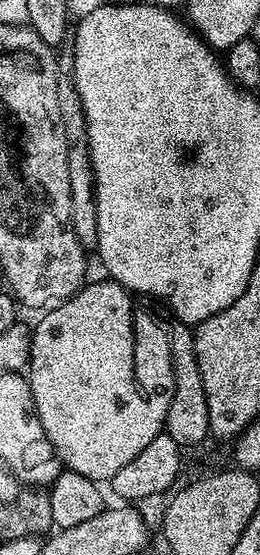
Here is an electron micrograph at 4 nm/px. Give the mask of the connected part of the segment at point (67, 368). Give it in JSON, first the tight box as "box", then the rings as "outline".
{"box":[26,280,174,484],"outline":[[[103,280],[104,282],[89,281],[84,284],[72,298],[68,298],[58,307],[54,307],[43,315],[40,323],[34,326],[32,331],[31,354],[28,358],[26,367],[26,377],[28,387],[32,390],[32,399],[34,400],[35,415],[39,418],[50,444],[56,450],[61,463],[67,469],[78,472],[97,484],[107,483],[114,476],[114,472],[125,466],[125,464],[134,460],[154,436],[158,436],[164,429],[166,412],[170,408],[170,400],[174,396],[174,368],[172,367],[172,357],[170,356],[170,340],[168,339],[168,330],[160,327],[150,315],[144,310],[136,310],[137,299],[128,291],[128,289],[119,282]]]}

